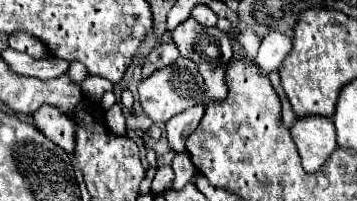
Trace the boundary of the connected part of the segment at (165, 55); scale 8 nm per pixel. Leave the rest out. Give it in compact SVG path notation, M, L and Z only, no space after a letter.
M174 42L154 48L154 50L146 56L146 62L142 64L142 76L148 78L152 72L156 72L156 70L160 70L160 68L176 62L176 58L178 58L178 50L176 50Z

